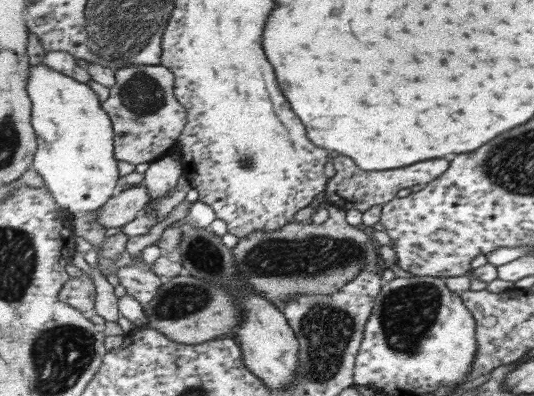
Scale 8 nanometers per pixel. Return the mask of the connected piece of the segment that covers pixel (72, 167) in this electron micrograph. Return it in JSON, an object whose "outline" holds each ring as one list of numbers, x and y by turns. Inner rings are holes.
{"outline":[[41,61,31,67,27,90,33,101,33,126,39,140,32,168,53,193,56,203,69,216,80,217,101,210,119,191,119,160,115,156,115,128,96,91,72,76,60,73]]}

